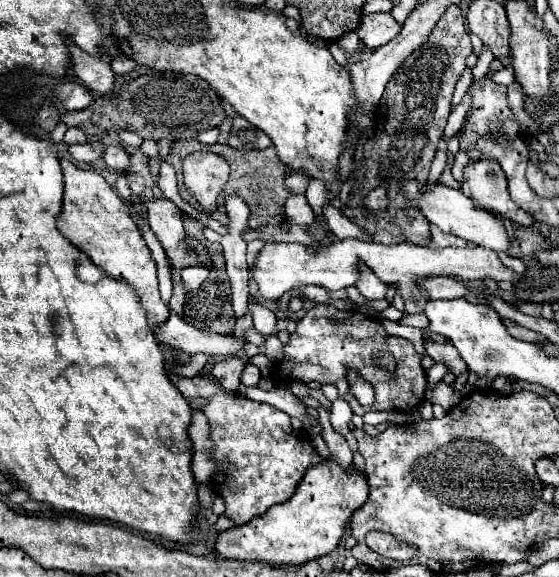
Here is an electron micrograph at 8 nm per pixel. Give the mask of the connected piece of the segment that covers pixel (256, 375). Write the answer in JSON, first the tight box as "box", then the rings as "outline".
{"box":[242,364,260,386],"outline":[[[246,364],[244,372],[242,372],[242,384],[244,386],[256,386],[258,382],[260,382],[260,370],[252,364]]]}

